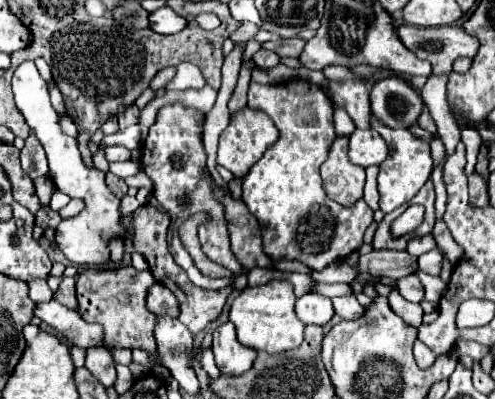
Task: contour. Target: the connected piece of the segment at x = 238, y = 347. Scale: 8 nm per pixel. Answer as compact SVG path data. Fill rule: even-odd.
M231 322L221 324L213 332L213 354L217 368L225 376L241 376L253 366L257 356L253 348L247 348L237 340L235 326Z

